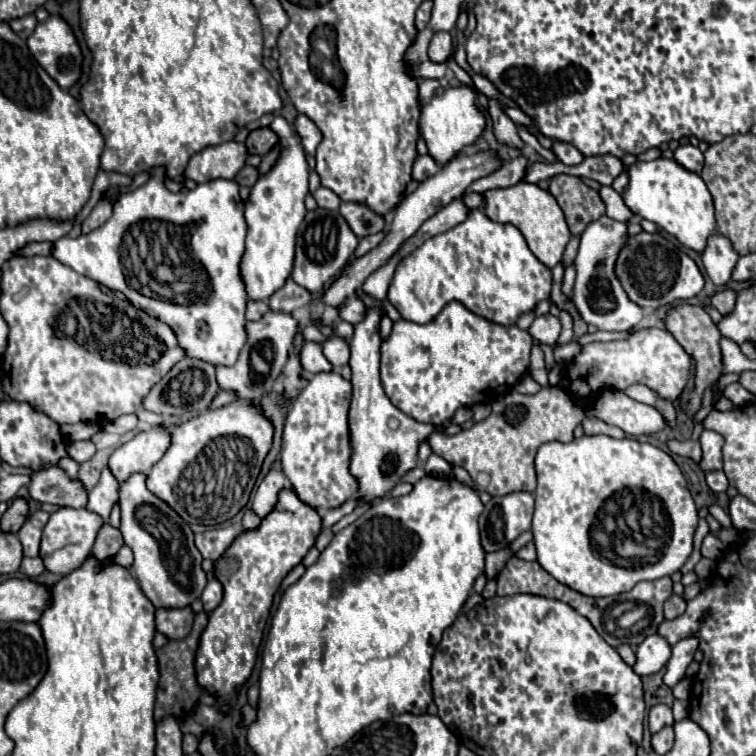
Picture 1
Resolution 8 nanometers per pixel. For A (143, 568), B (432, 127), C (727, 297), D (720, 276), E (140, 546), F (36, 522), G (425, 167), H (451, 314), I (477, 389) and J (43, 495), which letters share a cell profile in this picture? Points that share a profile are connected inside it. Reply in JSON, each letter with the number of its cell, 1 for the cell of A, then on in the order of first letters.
{"A":1,"B":2,"C":3,"D":4,"E":1,"F":5,"G":6,"H":7,"I":7,"J":8}

